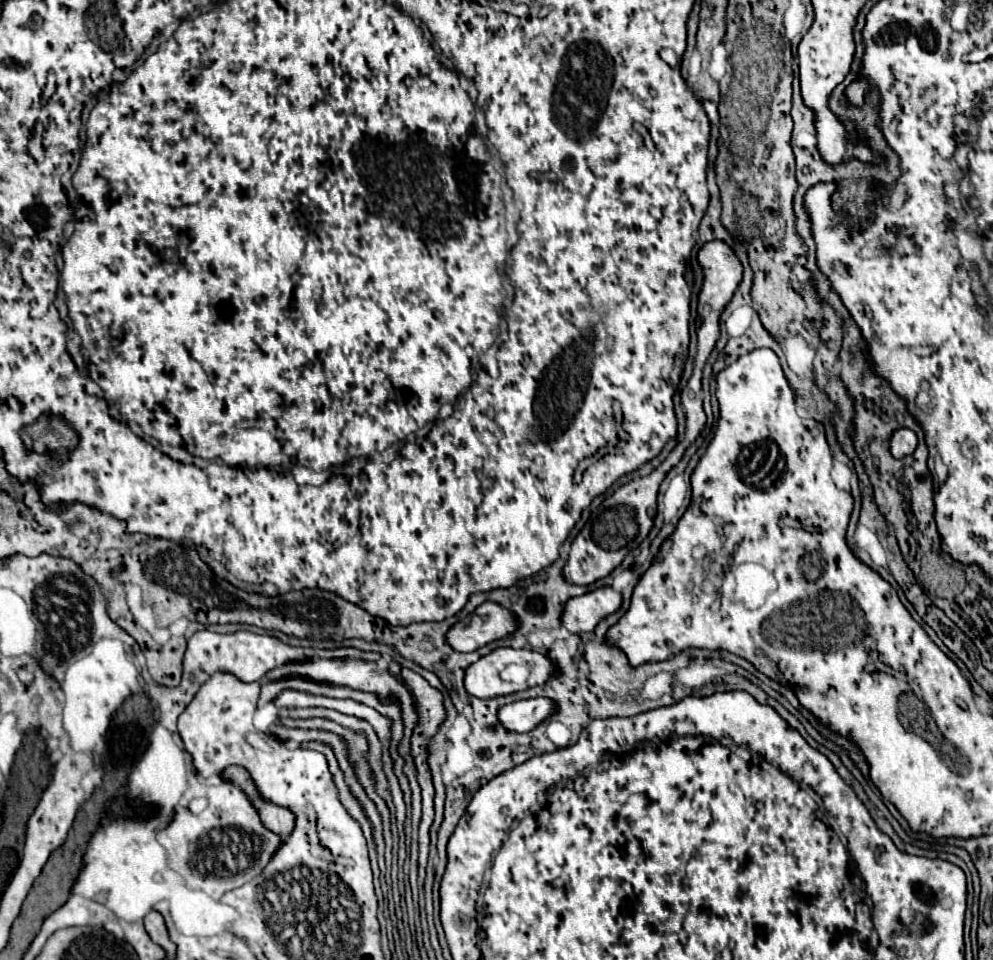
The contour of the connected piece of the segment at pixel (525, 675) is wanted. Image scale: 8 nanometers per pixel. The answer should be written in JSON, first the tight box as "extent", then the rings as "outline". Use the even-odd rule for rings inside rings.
{"extent":[465,647,559,699],"outline":[[[499,647],[487,657],[481,657],[477,663],[473,663],[465,673],[465,689],[469,695],[479,699],[491,699],[499,695],[511,695],[517,691],[525,691],[529,687],[545,683],[549,677],[557,677],[559,667],[543,653],[537,653],[533,649],[511,649],[511,647]]]}

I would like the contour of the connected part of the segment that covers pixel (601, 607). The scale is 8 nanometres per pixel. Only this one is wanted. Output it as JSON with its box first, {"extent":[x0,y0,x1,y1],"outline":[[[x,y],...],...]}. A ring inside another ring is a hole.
{"extent":[561,585,623,633],"outline":[[[605,585],[581,597],[569,599],[561,623],[571,633],[593,631],[607,615],[615,613],[621,607],[621,603],[623,603],[621,593],[615,591],[611,585]]]}

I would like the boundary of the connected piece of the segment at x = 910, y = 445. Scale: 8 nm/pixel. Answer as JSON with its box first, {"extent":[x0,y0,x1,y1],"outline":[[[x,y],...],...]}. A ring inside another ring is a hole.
{"extent":[889,427,917,457],"outline":[[[907,427],[897,429],[897,433],[893,433],[891,443],[889,443],[893,457],[905,457],[905,455],[913,453],[915,447],[917,447],[917,435],[915,435],[915,431],[911,431]]]}

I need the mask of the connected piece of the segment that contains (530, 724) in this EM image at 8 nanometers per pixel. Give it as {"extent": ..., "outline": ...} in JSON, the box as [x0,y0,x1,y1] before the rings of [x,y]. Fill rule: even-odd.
{"extent":[501,697,557,733],"outline":[[[537,697],[537,699],[525,699],[515,701],[511,705],[501,707],[501,723],[509,731],[527,733],[533,731],[537,725],[541,725],[545,719],[549,719],[553,713],[557,713],[557,703],[549,697]]]}

